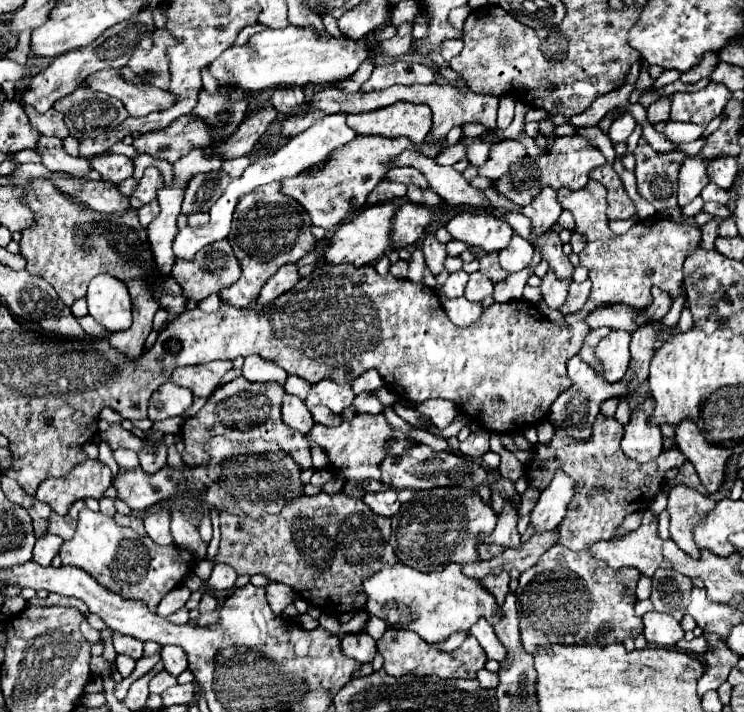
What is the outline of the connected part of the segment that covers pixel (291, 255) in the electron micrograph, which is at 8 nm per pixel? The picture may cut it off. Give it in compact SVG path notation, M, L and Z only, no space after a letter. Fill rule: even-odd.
M268 183L240 197L236 207L236 221L232 221L228 241L232 243L234 255L240 261L242 275L234 285L220 291L220 299L234 307L248 307L252 301L258 299L264 283L284 263L296 263L306 253L316 249L316 239L312 235L312 221L308 219L308 211L304 211L304 207L296 203L296 199L280 195L280 183Z

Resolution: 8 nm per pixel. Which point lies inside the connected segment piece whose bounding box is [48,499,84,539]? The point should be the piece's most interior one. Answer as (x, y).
(64, 525)

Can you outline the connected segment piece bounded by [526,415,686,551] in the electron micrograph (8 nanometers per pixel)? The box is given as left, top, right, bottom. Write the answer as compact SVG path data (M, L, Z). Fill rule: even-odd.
M598 415L592 429L592 439L584 439L584 443L580 443L580 439L564 435L564 431L560 431L558 427L548 445L534 445L532 461L526 465L526 479L530 485L544 489L558 467L578 481L574 499L568 505L568 515L560 523L560 543L572 551L588 551L592 543L612 539L614 527L620 525L628 513L646 509L646 503L656 497L660 483L664 481L664 473L670 467L680 467L686 461L686 457L680 455L678 447L674 447L670 451L664 449L654 461L638 465L620 449L622 429L624 427L616 419Z

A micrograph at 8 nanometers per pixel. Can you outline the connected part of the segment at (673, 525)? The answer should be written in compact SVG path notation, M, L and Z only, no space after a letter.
M674 485L668 489L668 515L670 515L670 539L690 557L700 557L700 547L694 543L692 527L700 515L716 505L714 499L700 495L696 489L686 485Z

